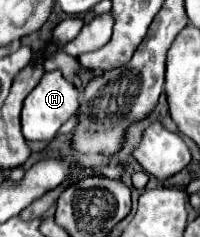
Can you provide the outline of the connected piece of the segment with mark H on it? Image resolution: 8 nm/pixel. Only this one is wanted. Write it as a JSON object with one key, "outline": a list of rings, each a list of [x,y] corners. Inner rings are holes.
{"outline":[[[48,71],[42,75],[40,83],[30,91],[22,107],[22,133],[28,141],[50,141],[56,131],[78,111],[78,89],[64,79],[60,71]]]}

